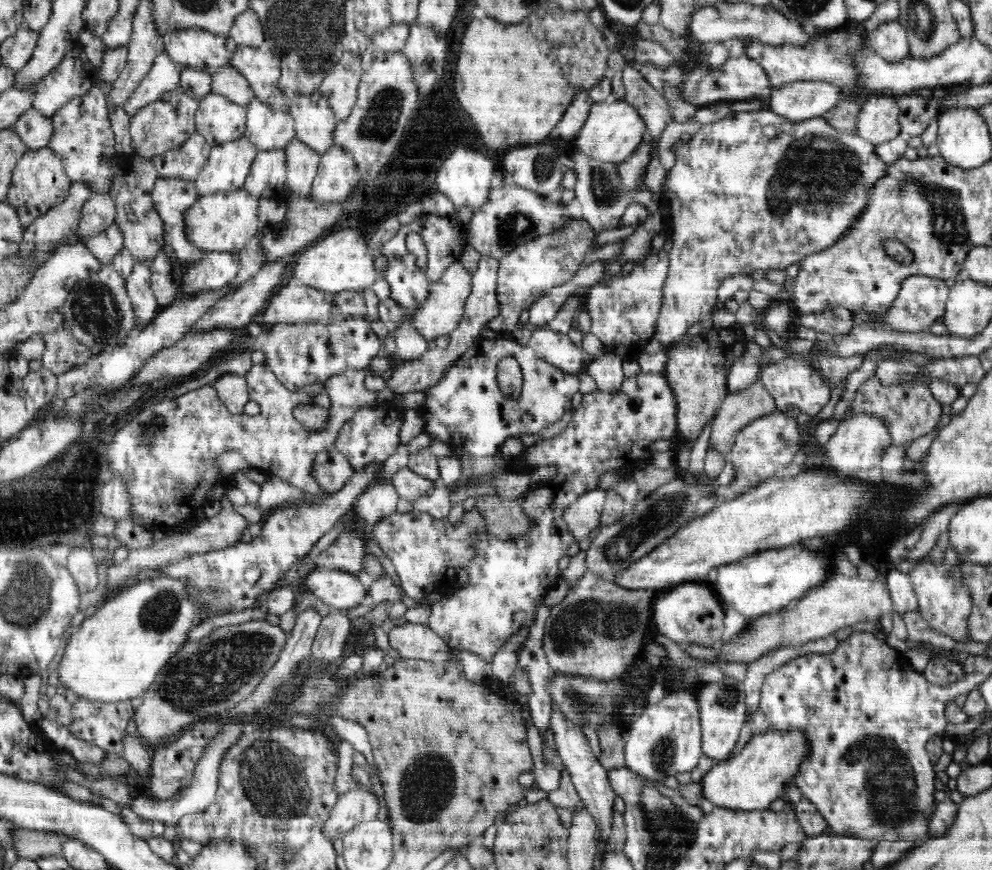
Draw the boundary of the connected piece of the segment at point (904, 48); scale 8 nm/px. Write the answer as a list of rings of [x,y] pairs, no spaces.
[[[898,21],[882,24],[866,35],[872,49],[886,61],[904,61],[910,56],[906,30]]]

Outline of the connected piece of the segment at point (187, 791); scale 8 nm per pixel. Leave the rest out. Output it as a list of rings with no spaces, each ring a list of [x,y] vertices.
[[[242,720],[224,722],[220,734],[214,736],[206,744],[207,748],[205,749],[204,755],[196,762],[192,782],[186,788],[177,792],[172,798],[162,800],[152,799],[152,797],[148,797],[148,794],[142,793],[136,796],[136,798],[133,798],[131,803],[132,812],[138,814],[142,820],[148,820],[150,822],[158,820],[158,822],[162,822],[166,826],[176,826],[176,824],[179,824],[179,818],[181,816],[194,815],[208,808],[216,800],[219,779],[218,773],[224,754],[228,754],[228,750],[232,750],[233,744],[243,735],[244,731],[248,730],[246,730],[246,724]]]

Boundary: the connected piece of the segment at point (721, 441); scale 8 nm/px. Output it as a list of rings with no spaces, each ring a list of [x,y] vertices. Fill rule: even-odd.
[[[760,377],[741,392],[729,392],[715,414],[708,445],[730,460],[729,454],[736,433],[751,420],[771,413],[776,408],[772,395],[762,384]]]

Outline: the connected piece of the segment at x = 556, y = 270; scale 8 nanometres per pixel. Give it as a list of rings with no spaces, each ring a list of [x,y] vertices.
[[[570,216],[561,228],[519,244],[504,258],[499,259],[496,296],[498,313],[482,328],[493,331],[513,331],[520,327],[520,311],[528,310],[529,306],[544,296],[550,288],[564,286],[570,278],[573,278],[578,266],[584,260],[584,254],[595,239],[596,234],[593,234],[587,220],[574,219]]]

